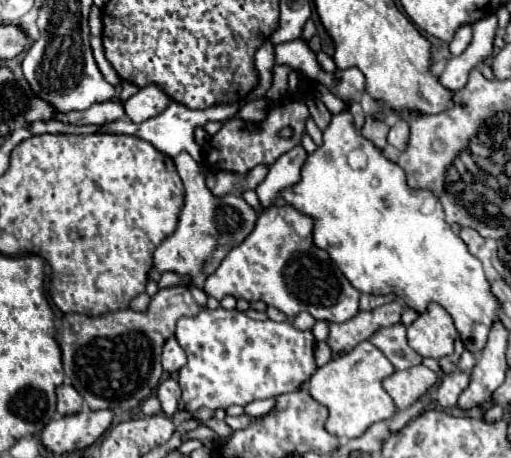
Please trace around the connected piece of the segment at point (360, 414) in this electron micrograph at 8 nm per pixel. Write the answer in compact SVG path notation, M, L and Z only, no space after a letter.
M368 340L360 342L350 352L332 356L328 364L316 368L316 372L306 382L306 388L316 402L328 408L326 430L340 438L358 438L374 422L392 418L394 402L382 388L382 380L392 372L394 366L390 360Z

